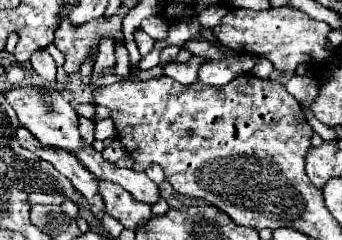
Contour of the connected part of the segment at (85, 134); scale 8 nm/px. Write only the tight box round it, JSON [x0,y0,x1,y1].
[80,117,94,143]

